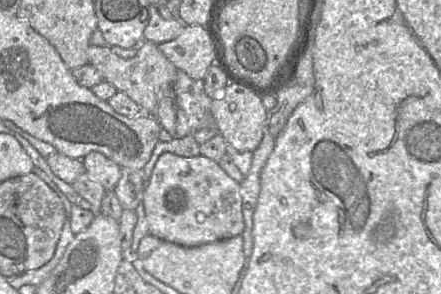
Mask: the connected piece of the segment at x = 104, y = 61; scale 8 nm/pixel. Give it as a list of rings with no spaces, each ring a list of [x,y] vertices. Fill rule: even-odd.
[[[142,41],[137,54],[124,59],[114,54],[110,47],[90,45],[87,49],[89,64],[94,66],[103,77],[103,81],[112,84],[117,91],[127,94],[141,108],[141,114],[155,115],[160,100],[164,95],[174,92],[177,68],[150,41]]]

